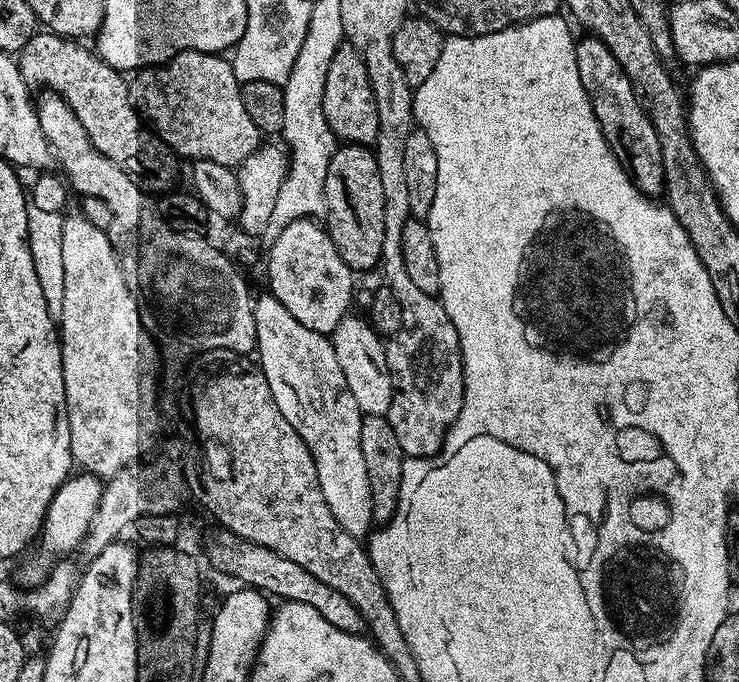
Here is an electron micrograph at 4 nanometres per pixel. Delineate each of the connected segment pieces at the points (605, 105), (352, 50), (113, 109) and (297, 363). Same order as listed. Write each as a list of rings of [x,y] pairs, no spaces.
[[[591,34],[583,38],[576,41],[578,78],[582,78],[582,86],[588,92],[598,126],[637,190],[643,196],[659,197],[664,190],[664,171],[658,134],[654,134],[654,126],[634,94],[634,86],[630,86],[630,78],[626,78],[622,66],[618,66],[618,58],[610,54],[606,42]]]
[[[340,44],[334,50],[330,70],[326,70],[326,90],[322,94],[322,112],[337,141],[344,144],[372,146],[381,139],[378,102],[374,102],[374,90],[366,74],[366,62],[353,44]]]
[[[47,30],[37,31],[36,35],[30,38],[30,42],[26,42],[26,46],[22,46],[22,50],[18,53],[22,78],[28,83],[29,89],[57,92],[68,103],[70,110],[74,110],[78,122],[82,122],[90,142],[94,142],[94,150],[98,150],[98,154],[104,154],[110,162],[114,162],[118,170],[126,170],[126,174],[139,188],[149,194],[173,191],[177,187],[176,175],[180,172],[181,164],[176,153],[165,140],[156,135],[155,131],[146,127],[145,121],[136,110],[136,105],[132,103],[130,84],[125,73],[117,68],[111,68],[103,58],[96,55],[91,47],[83,48],[80,44],[83,43],[76,38],[57,36],[56,33]]]
[[[271,294],[264,296],[257,295],[252,305],[254,310],[254,326],[256,327],[256,355],[258,354],[258,366],[267,380],[267,385],[270,386],[270,392],[274,396],[274,400],[278,405],[278,410],[286,417],[286,422],[293,426],[294,430],[298,431],[298,436],[306,442],[307,449],[310,450],[311,457],[314,458],[315,470],[318,472],[318,482],[322,489],[323,498],[326,504],[330,506],[330,510],[338,524],[352,537],[362,540],[365,539],[371,528],[373,527],[373,499],[370,498],[370,482],[367,477],[366,462],[363,461],[362,446],[361,446],[361,418],[363,412],[355,401],[354,394],[350,391],[350,386],[346,383],[346,378],[343,377],[342,366],[338,363],[338,356],[334,352],[331,339],[325,333],[309,330],[307,326],[302,326],[302,322],[298,322],[298,318],[294,318],[294,314],[290,314],[290,310],[286,310],[286,306],[282,306],[282,302],[278,302],[278,298],[274,298]]]

